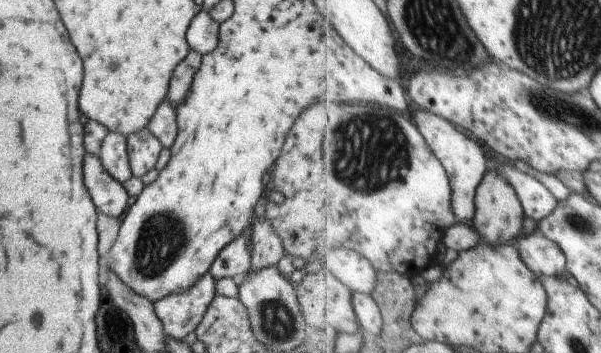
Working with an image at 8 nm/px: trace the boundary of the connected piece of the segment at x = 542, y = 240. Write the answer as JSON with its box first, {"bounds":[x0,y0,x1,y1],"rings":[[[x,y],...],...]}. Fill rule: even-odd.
{"bounds":[514,230,568,278],"rings":[[[540,230],[532,235],[520,235],[514,244],[534,275],[564,278],[568,273],[565,251]]]}

